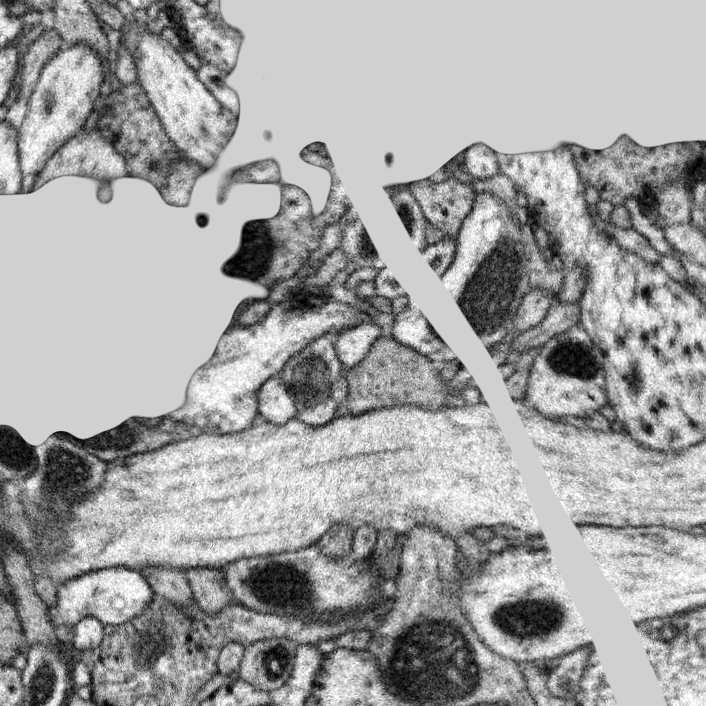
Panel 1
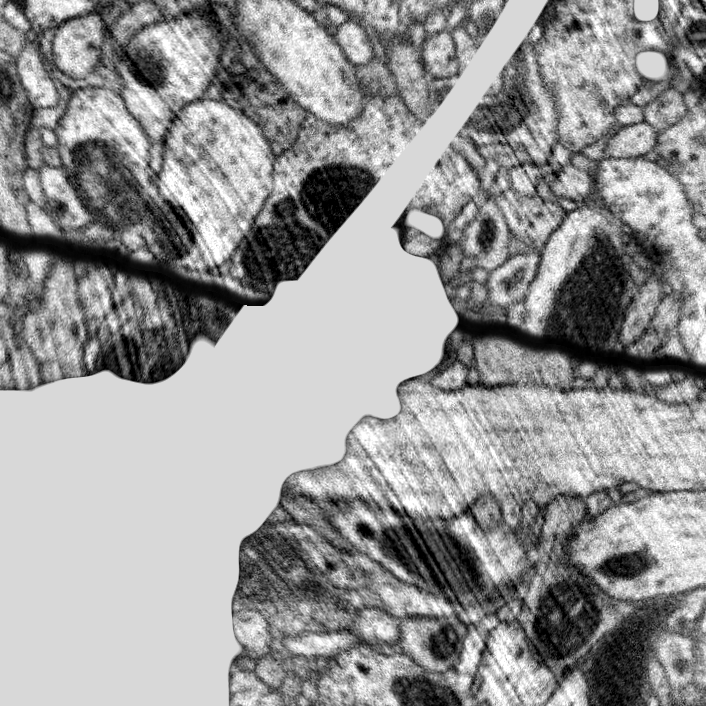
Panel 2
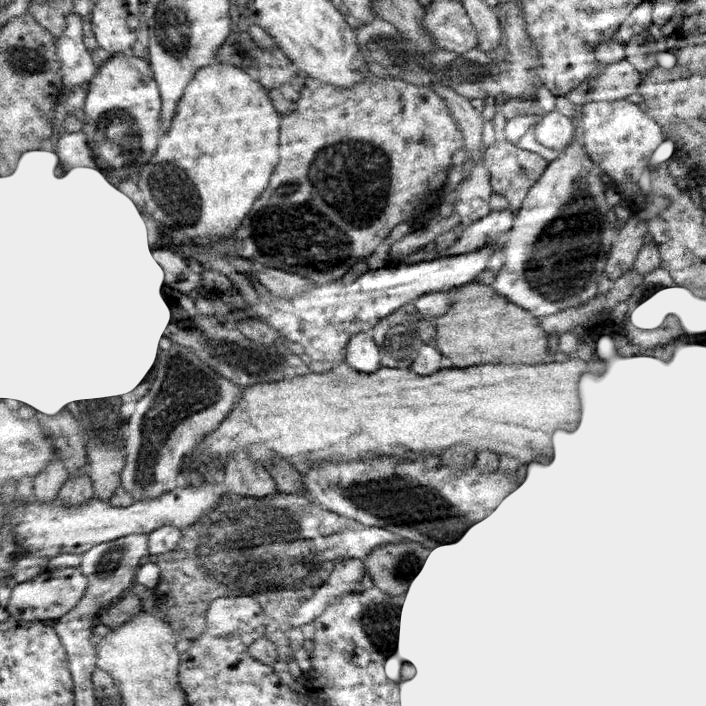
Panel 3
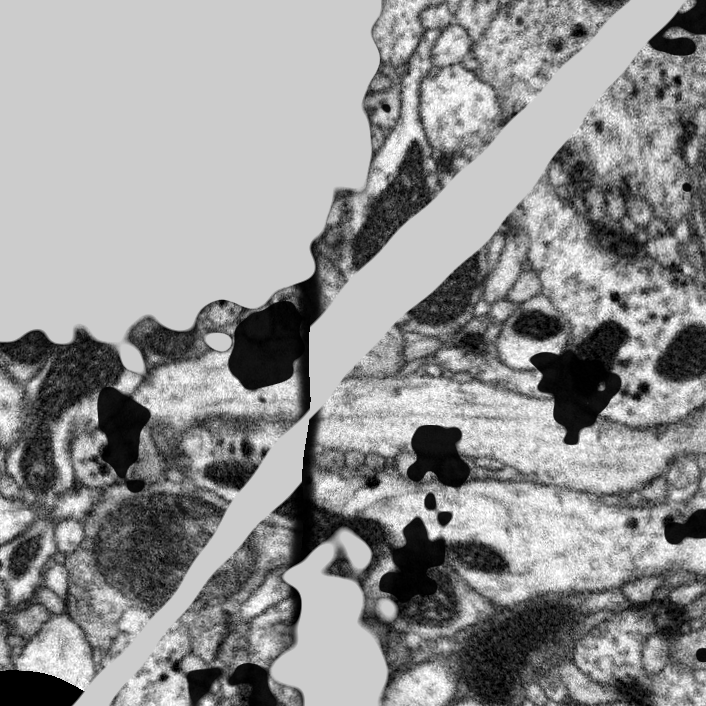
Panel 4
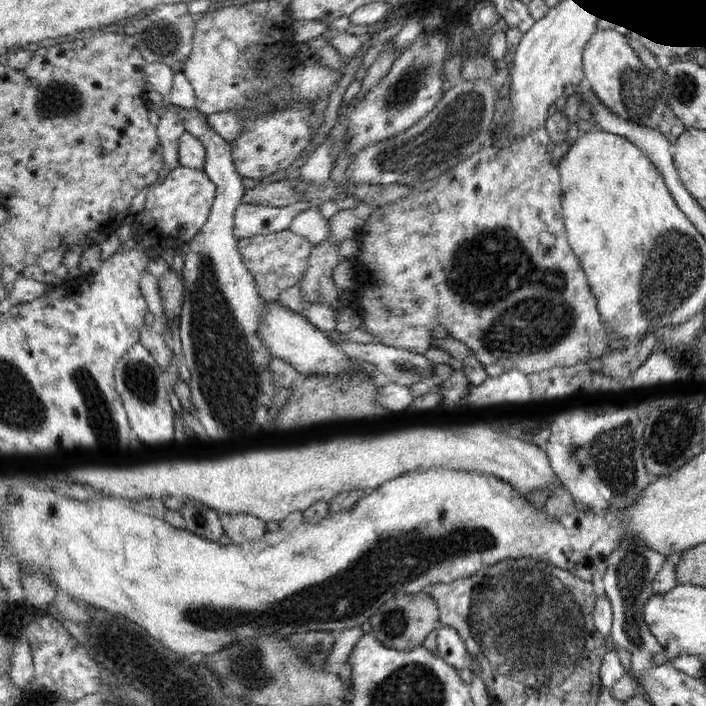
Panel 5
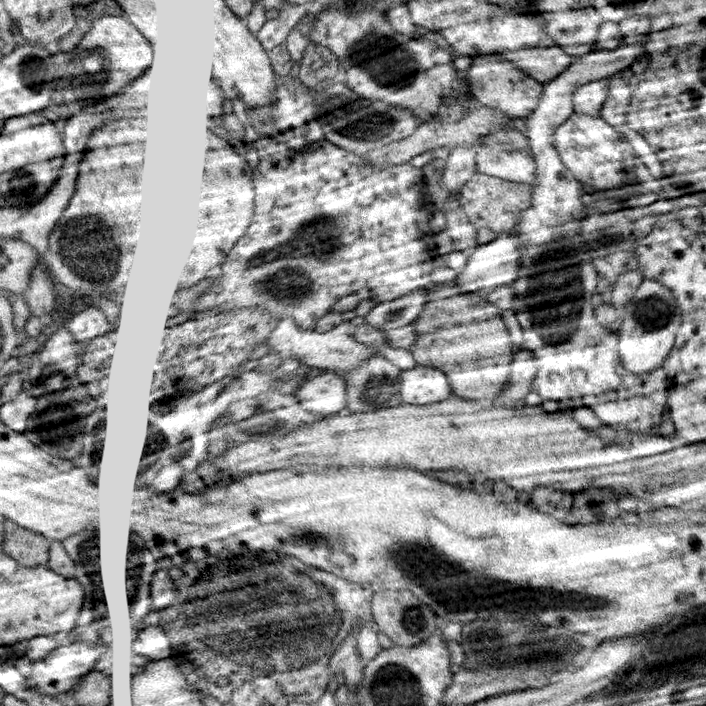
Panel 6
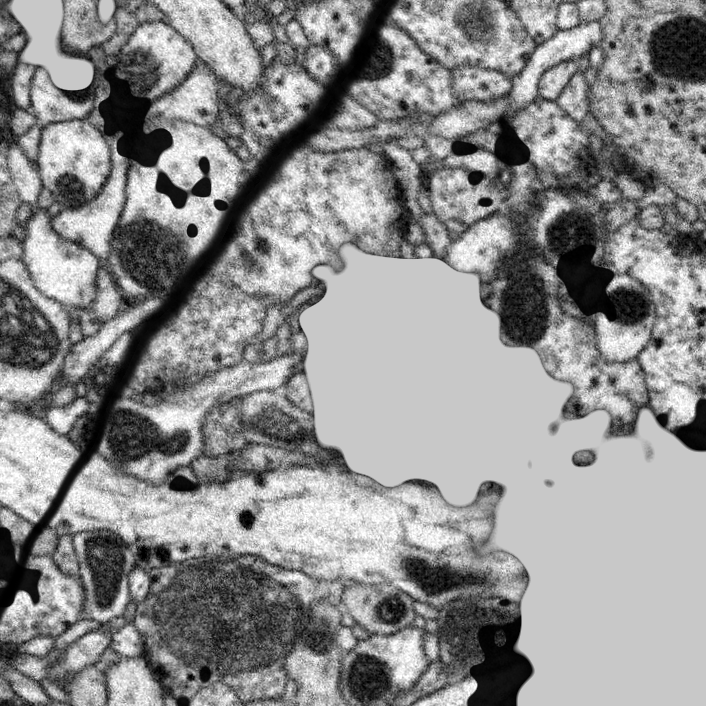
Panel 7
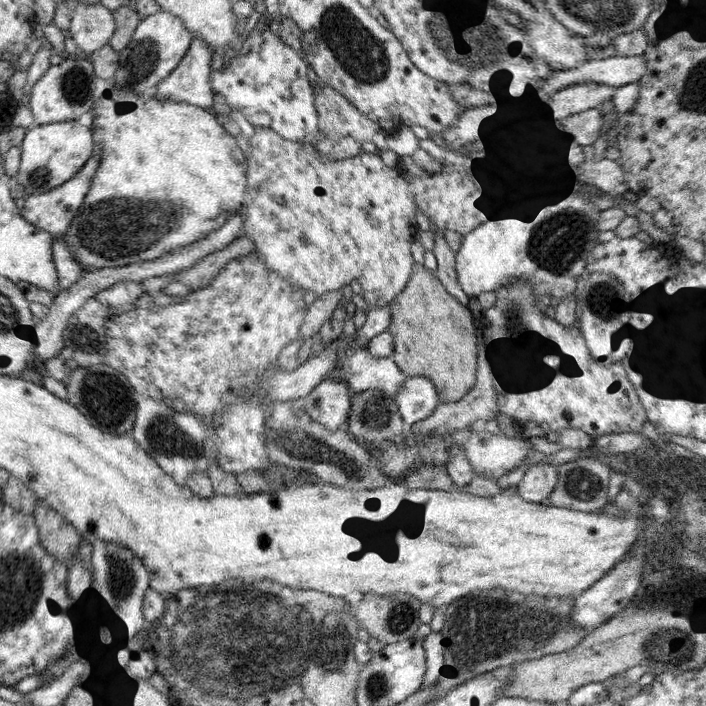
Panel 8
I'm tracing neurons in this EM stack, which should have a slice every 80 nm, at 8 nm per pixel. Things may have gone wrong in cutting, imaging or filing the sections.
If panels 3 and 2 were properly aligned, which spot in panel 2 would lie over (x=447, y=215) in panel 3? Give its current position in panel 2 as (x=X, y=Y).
(x=467, y=261)

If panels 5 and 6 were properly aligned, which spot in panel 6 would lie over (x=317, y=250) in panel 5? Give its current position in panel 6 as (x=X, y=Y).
(x=453, y=193)

